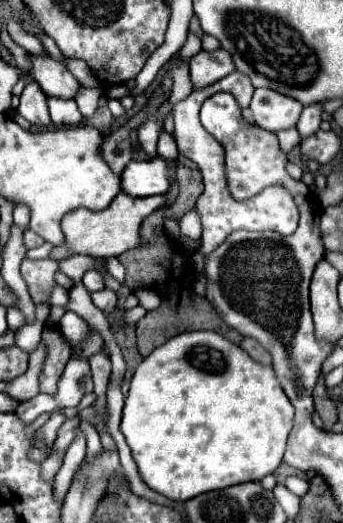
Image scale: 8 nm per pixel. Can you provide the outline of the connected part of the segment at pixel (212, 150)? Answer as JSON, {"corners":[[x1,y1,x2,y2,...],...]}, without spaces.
{"corners":[[233,71,231,75,223,77,221,81,213,83,205,89,193,89,193,93,187,99,179,101,173,107,173,117,175,117,173,137,177,141,179,153,199,165,199,169,203,173,203,181,205,181,205,191,197,199,197,213,201,217,201,227,203,227,203,233,201,233,203,247,201,247,201,251,197,251,193,255,193,265,199,273,203,271,205,255,211,253,217,245,221,245,231,231,247,229,247,231,275,231,275,233,281,233,281,235,291,235,297,229,297,221,299,221,297,205,295,205,293,197,283,187,269,187,261,195,255,195,253,199,243,201,243,203,239,203,231,197,231,193,227,189,227,183,225,183,225,151,223,151,221,143,217,143,217,139,213,135,209,135,199,121,199,109,201,109,203,101,207,97,219,93,219,91,225,91,225,89,231,89,231,95,235,95,235,99,243,107,249,107,249,101,251,101,253,91,255,91,251,81,245,75,241,75,239,71]]}

